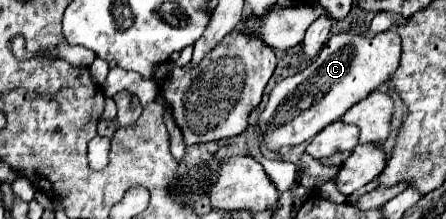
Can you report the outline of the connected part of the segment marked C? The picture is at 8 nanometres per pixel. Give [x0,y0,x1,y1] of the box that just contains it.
[257,30,401,152]

